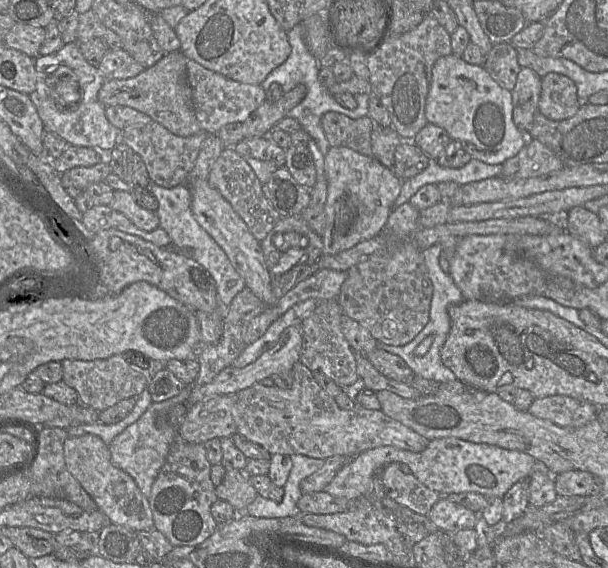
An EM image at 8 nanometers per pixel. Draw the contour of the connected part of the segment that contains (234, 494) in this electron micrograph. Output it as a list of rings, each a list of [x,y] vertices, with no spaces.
[[[225,468],[224,478],[215,487],[215,493],[217,499],[227,501],[237,513],[244,513],[258,495],[247,475],[234,468]]]

